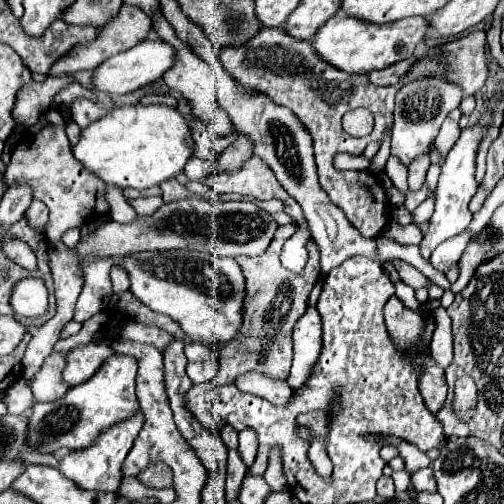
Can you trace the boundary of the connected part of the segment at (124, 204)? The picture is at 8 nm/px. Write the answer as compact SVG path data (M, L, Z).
M108 185L108 203L110 203L110 217L118 223L134 223L136 221L136 211L134 207L128 205L128 201L122 195L120 187Z

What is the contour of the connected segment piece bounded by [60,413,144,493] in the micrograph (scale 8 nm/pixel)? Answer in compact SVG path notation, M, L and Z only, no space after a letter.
M138 413L132 419L126 419L114 427L110 427L106 433L102 433L96 439L96 443L92 447L64 455L60 459L60 473L86 491L96 491L96 493L116 491L120 485L120 479L122 479L122 461L126 459L128 451L132 449L132 443L136 439L138 431L142 429L142 423L144 423L144 417L142 417L142 413Z

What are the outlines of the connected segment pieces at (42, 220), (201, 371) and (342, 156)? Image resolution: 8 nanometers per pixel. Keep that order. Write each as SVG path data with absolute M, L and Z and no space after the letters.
M34 199L30 203L30 207L28 207L28 213L24 213L24 217L28 219L28 223L30 223L32 229L44 233L44 227L46 227L46 223L49 220L49 210L42 201L36 201Z
M190 361L188 367L186 367L186 373L188 377L192 379L192 383L206 383L206 381L212 381L214 375L218 371L218 363L216 361Z
M336 153L334 155L334 169L338 171L364 171L372 165L372 159L366 157L356 157L350 153Z

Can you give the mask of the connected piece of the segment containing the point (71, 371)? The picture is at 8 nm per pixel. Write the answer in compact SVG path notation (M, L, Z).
M88 343L88 345L72 349L68 353L64 381L72 383L72 385L80 385L80 383L88 381L102 367L102 363L112 355L116 355L116 351L104 343L100 343L100 345Z

